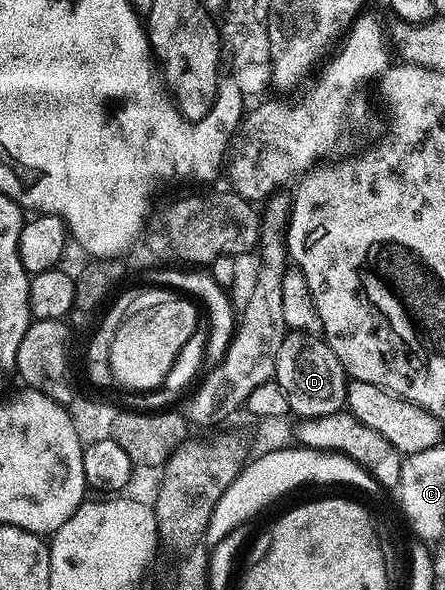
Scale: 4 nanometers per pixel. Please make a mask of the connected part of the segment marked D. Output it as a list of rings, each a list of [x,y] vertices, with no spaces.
[[[303,331],[288,333],[277,353],[273,379],[285,393],[288,412],[292,416],[299,415],[300,420],[317,419],[344,410],[349,376],[337,353],[333,353],[326,339],[320,336],[306,335]]]

